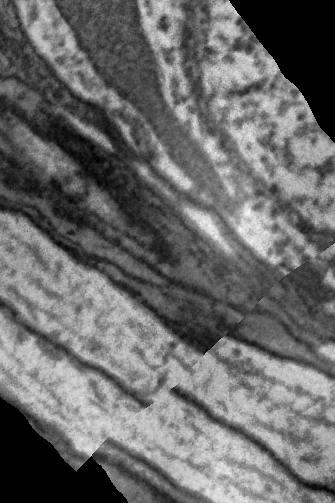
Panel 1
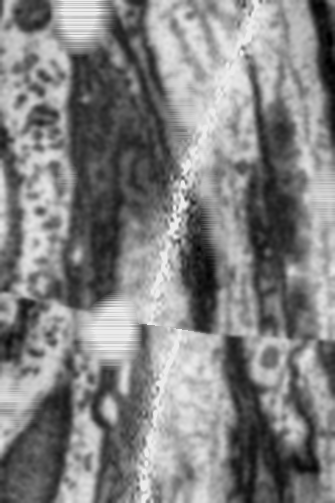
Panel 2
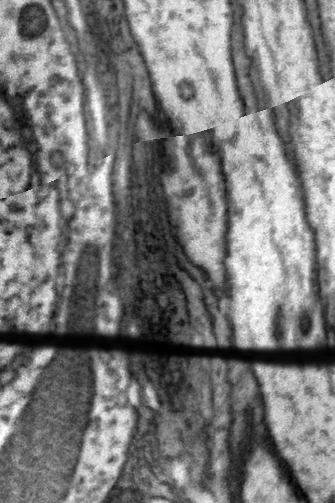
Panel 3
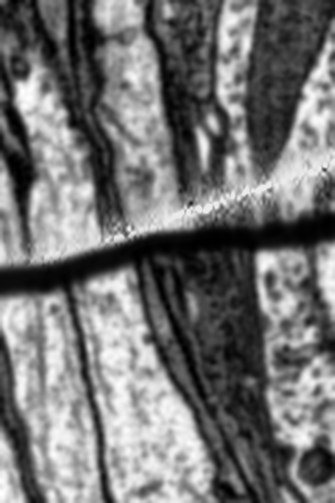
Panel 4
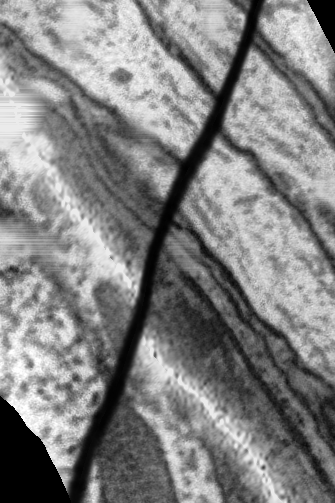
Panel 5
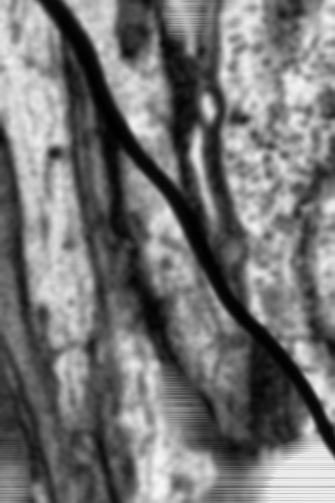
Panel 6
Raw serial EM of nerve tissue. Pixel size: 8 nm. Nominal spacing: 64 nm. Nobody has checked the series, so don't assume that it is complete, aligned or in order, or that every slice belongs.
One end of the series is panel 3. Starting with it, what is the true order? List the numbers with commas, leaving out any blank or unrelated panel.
3, 5, 1, 4, 2, 6

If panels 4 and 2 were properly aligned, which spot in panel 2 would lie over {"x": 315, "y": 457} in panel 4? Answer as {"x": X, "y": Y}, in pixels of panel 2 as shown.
{"x": 36, "y": 24}

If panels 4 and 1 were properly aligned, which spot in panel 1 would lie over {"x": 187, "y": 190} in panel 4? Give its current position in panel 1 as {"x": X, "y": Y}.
{"x": 116, "y": 177}

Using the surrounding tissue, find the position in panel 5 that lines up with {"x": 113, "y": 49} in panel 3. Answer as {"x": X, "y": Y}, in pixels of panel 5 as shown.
{"x": 27, "y": 79}

